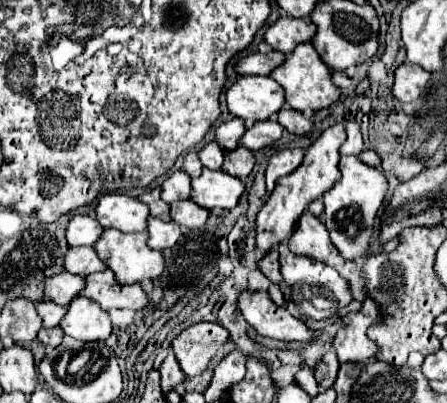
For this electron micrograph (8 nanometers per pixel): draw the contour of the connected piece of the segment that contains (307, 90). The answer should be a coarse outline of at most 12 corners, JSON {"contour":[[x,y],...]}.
{"contour":[[311,42],[269,74],[295,110],[339,100],[331,70]]}

